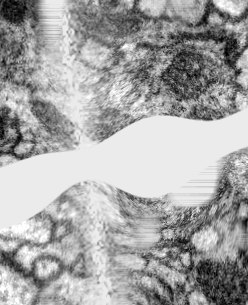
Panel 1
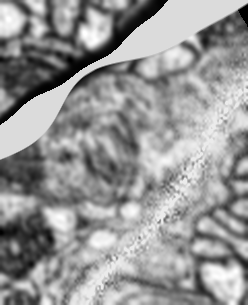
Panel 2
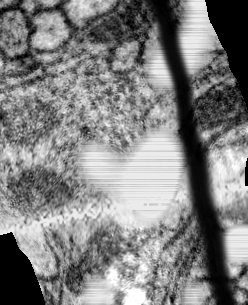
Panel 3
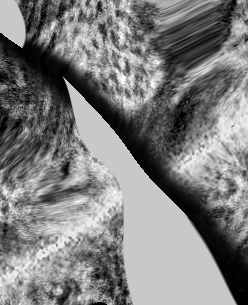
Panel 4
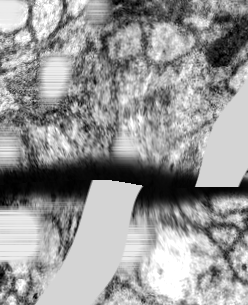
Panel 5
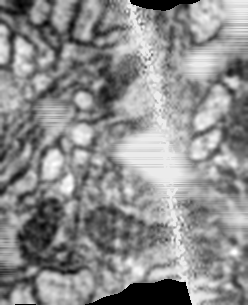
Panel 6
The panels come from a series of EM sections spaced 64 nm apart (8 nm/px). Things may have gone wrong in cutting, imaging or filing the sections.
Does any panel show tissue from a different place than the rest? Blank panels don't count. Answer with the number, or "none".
4

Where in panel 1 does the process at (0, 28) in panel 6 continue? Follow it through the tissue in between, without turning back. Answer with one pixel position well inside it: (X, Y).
(66, 302)

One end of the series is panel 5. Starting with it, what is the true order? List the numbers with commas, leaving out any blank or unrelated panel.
5, 1, 3, 2, 6

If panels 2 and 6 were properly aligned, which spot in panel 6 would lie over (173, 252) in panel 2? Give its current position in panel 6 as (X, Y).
(13, 91)

